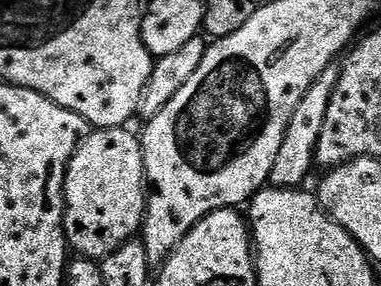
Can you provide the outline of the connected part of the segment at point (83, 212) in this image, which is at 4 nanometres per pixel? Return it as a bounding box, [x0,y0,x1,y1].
[63,127,145,261]

